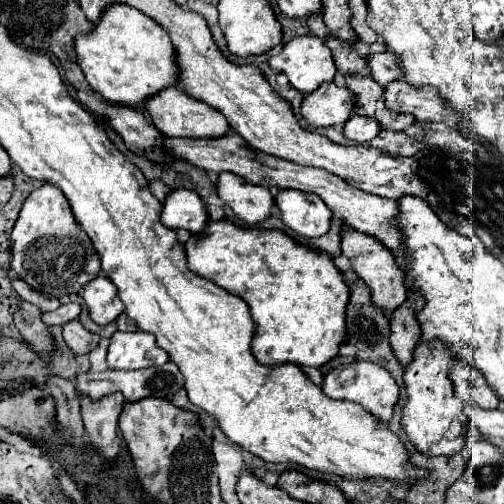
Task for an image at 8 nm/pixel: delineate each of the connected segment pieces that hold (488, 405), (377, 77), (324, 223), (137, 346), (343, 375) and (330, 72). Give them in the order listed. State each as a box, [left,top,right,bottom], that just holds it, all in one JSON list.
[[466,373,500,409],[368,51,402,87],[276,189,332,237],[108,331,168,369],[322,361,400,423],[270,35,336,93]]

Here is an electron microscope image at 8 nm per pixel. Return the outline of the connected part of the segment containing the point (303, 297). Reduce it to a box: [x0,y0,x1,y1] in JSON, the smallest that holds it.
[162,189,348,369]

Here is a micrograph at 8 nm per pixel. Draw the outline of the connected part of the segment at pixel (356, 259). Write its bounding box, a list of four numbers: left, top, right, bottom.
[342,225,406,315]

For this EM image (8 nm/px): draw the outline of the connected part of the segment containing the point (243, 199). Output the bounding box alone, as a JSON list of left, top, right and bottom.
[218,173,274,227]

